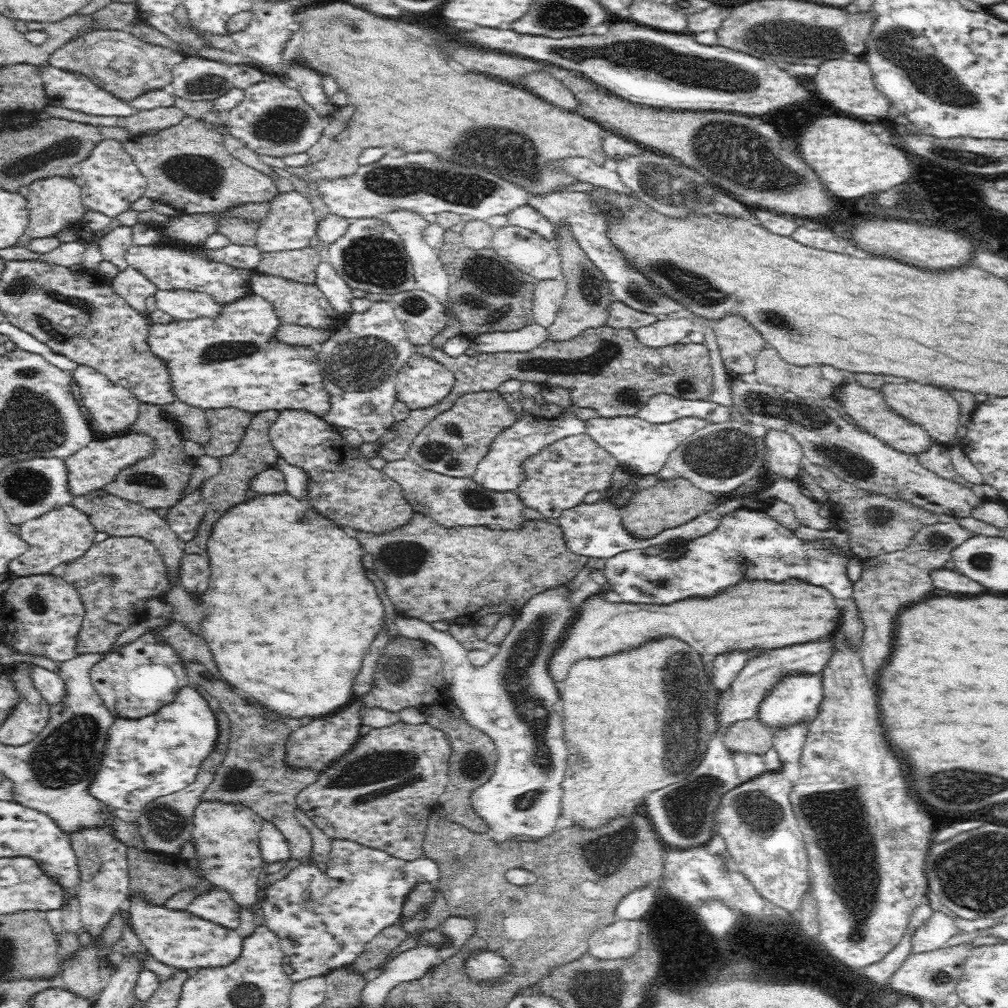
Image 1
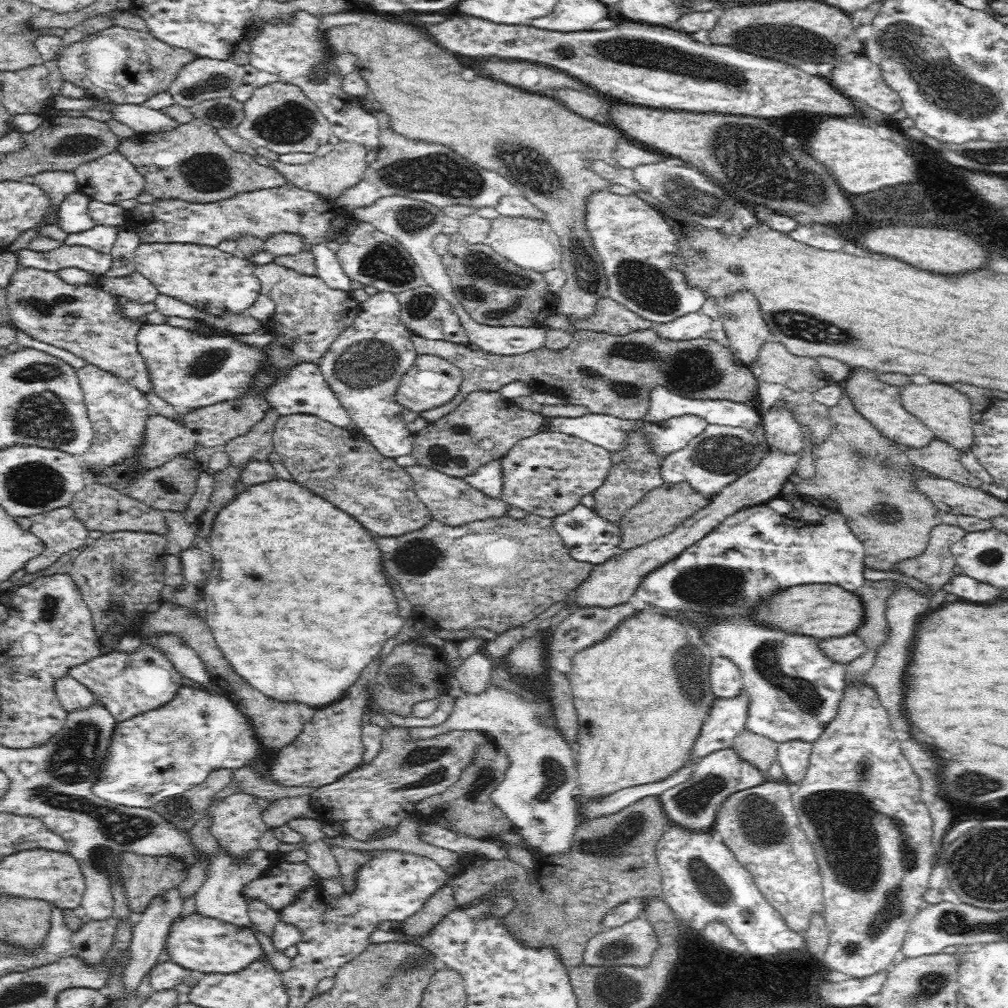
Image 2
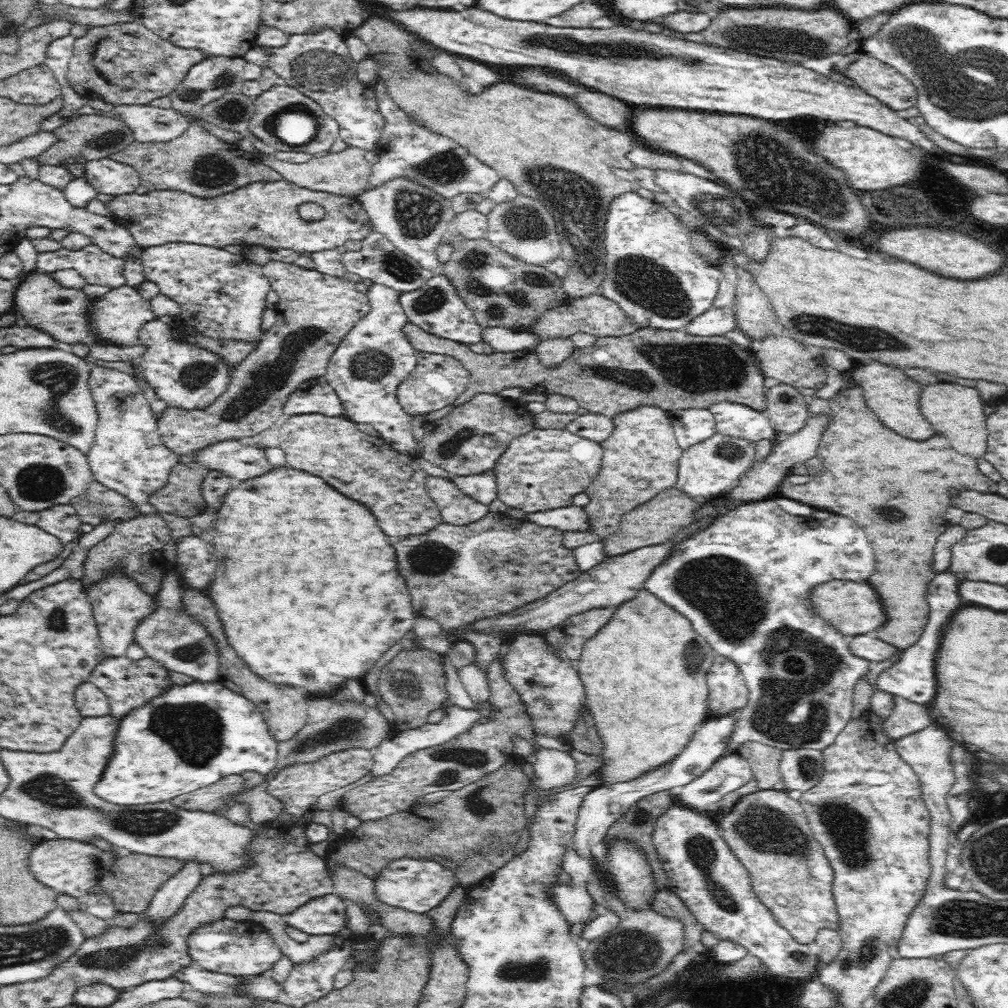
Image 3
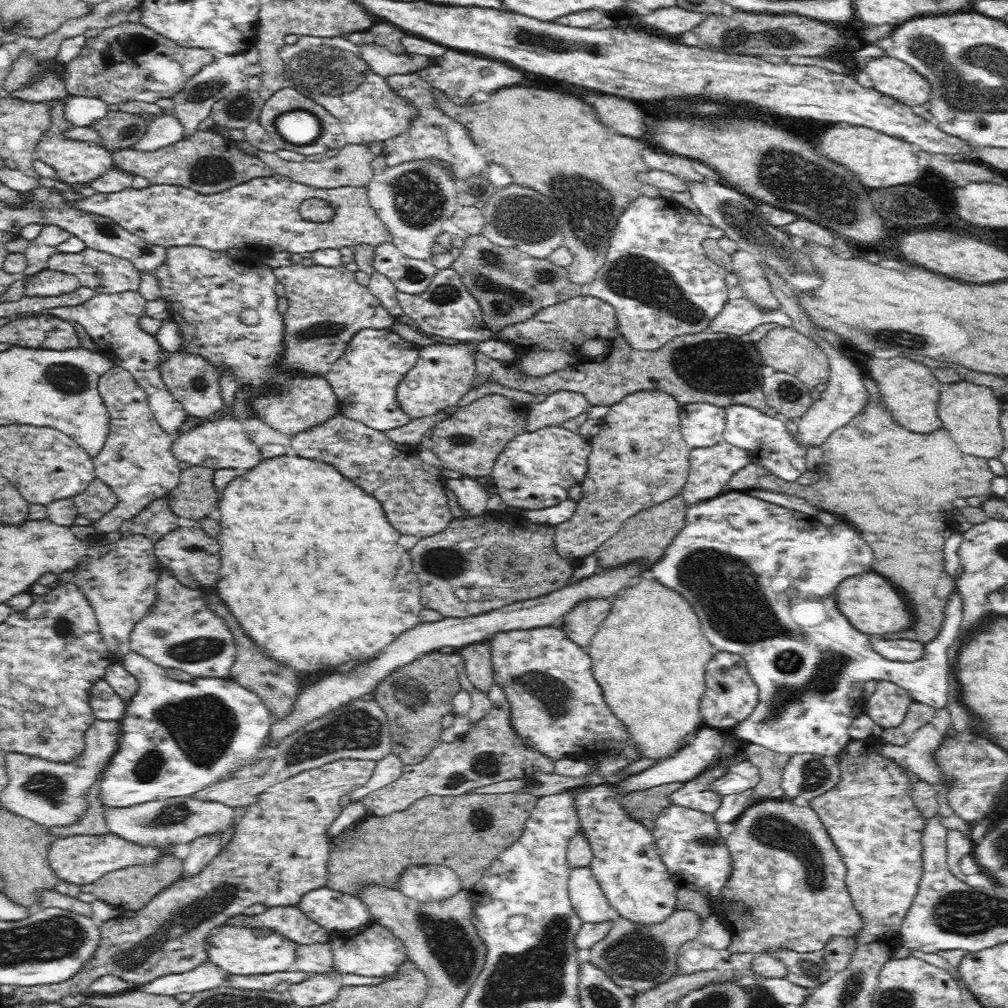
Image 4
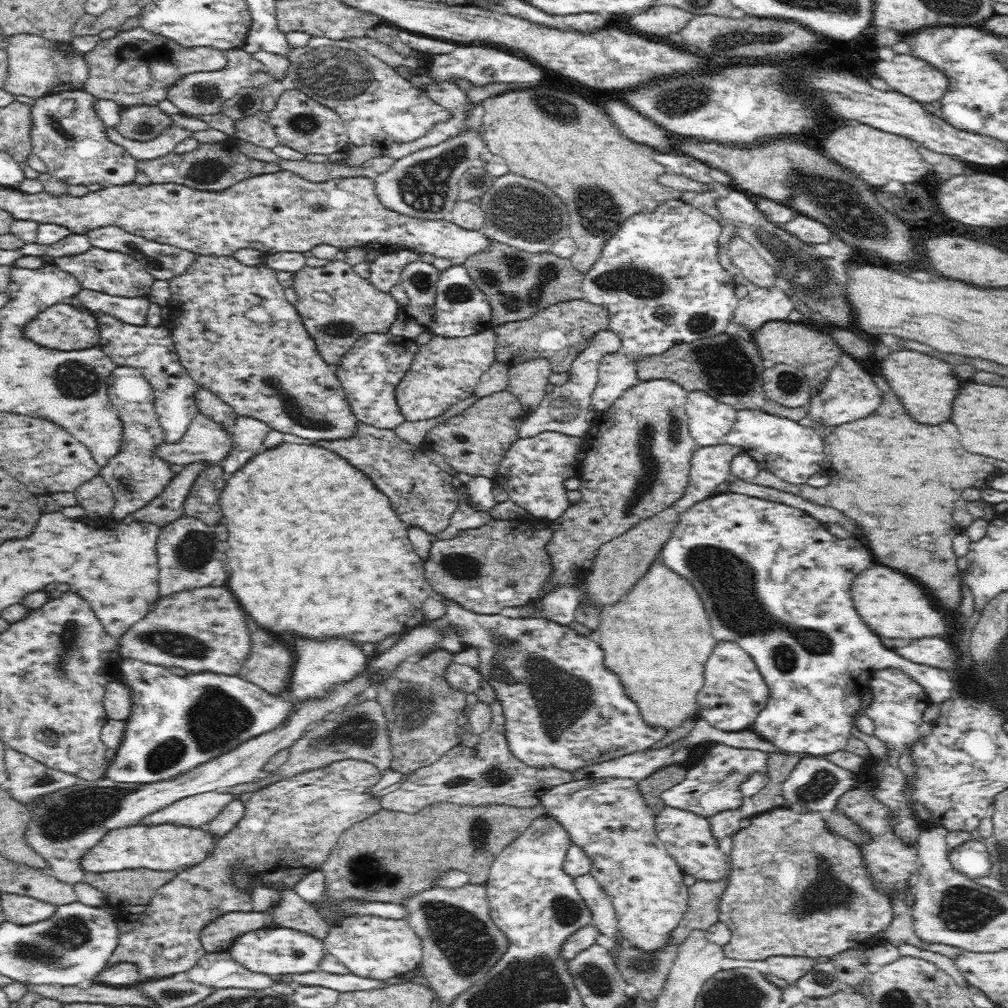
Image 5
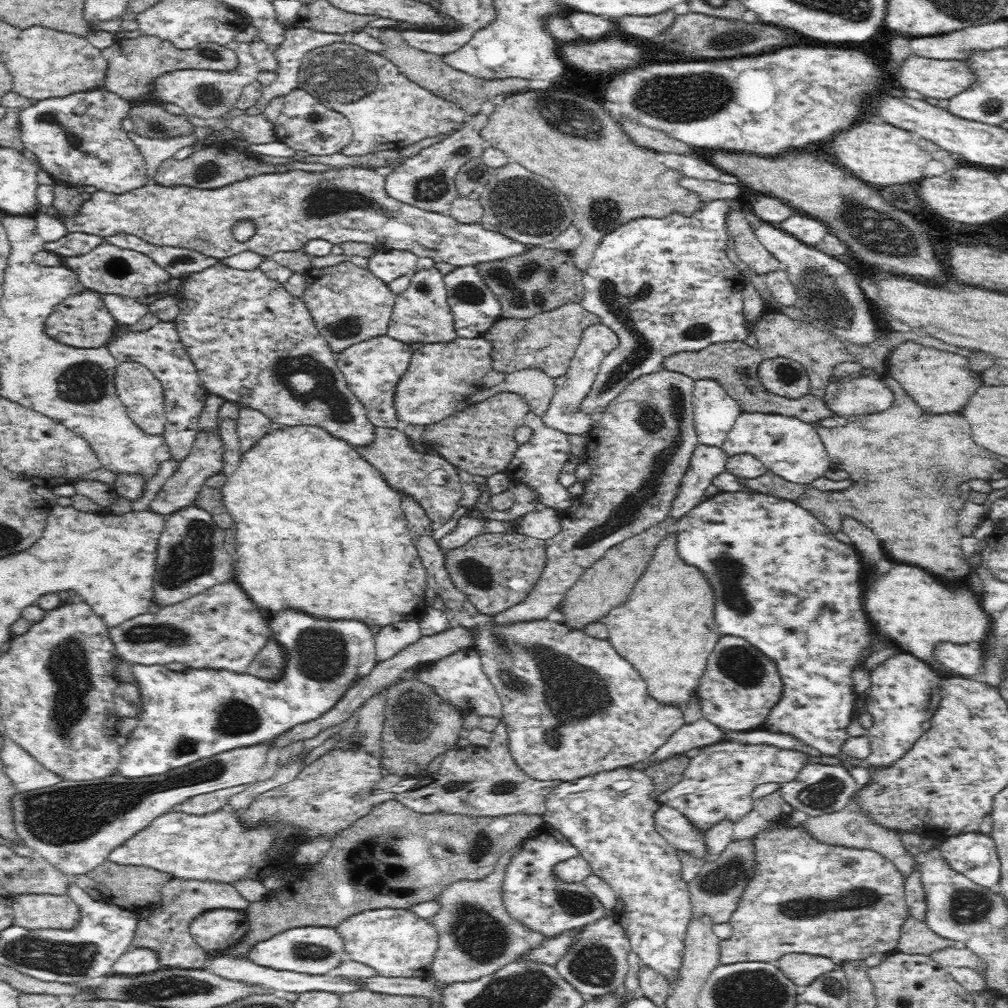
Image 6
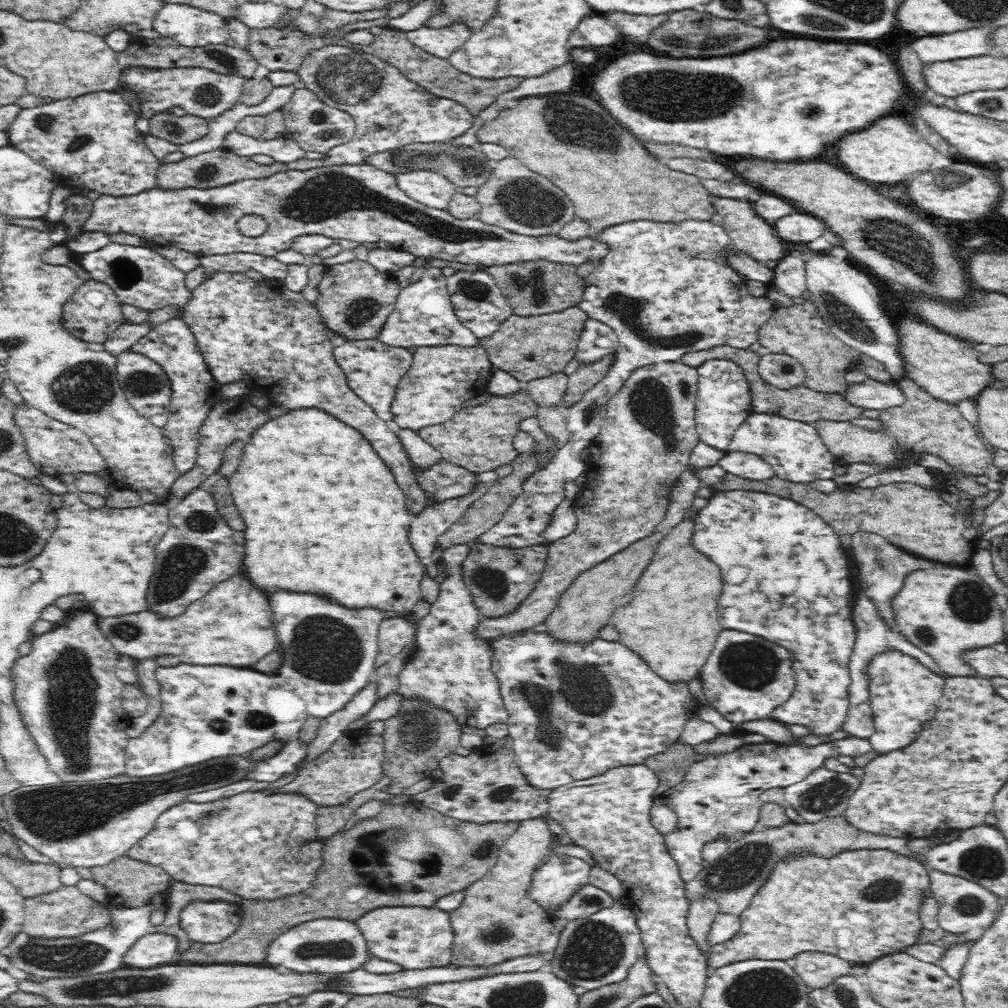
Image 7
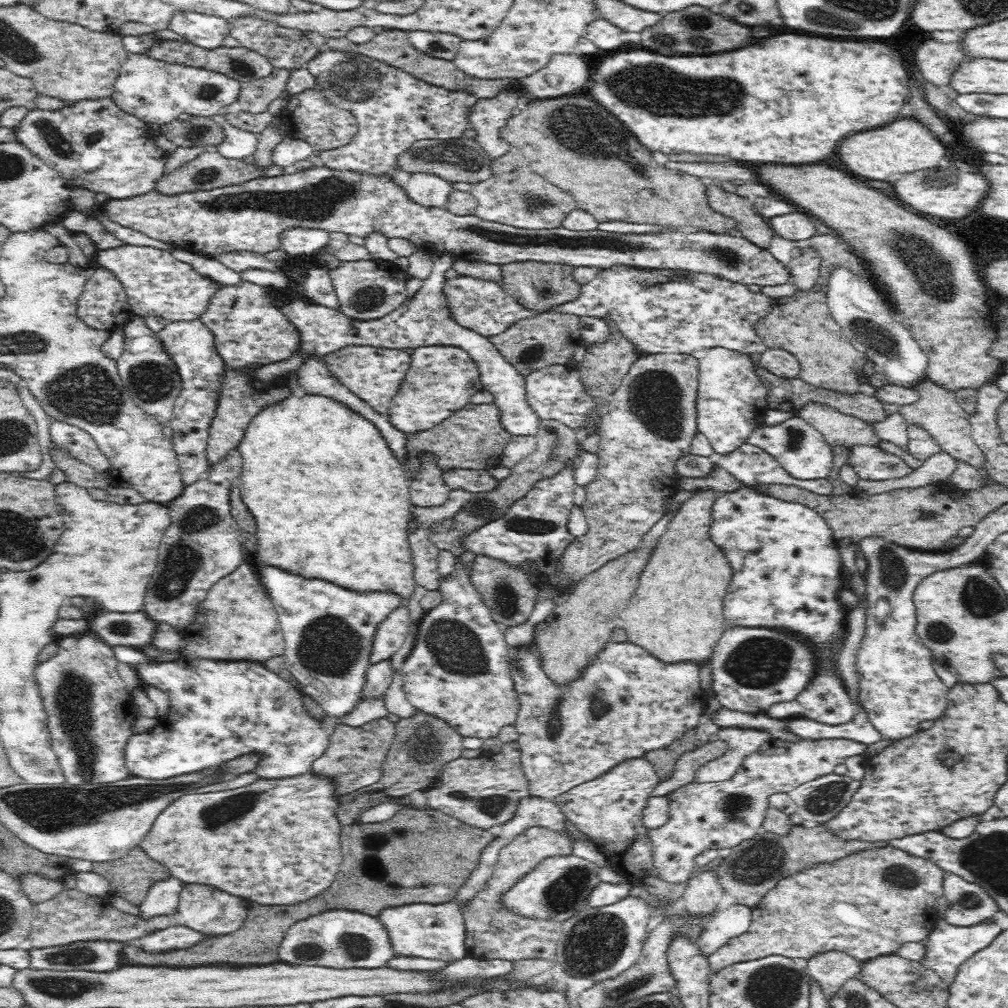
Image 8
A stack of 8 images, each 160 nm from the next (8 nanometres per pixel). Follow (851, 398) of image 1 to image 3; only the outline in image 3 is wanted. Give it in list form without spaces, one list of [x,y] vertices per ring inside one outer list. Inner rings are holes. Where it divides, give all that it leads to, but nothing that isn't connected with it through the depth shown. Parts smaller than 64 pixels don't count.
[[[868,362],[852,370],[850,376],[852,376],[850,385],[857,386],[862,391],[862,398],[866,406],[886,428],[890,428],[892,432],[896,432],[904,438],[918,440],[918,442],[924,442],[937,434],[918,408],[921,385],[904,376],[903,372],[890,368],[890,366],[882,366],[879,362]]]

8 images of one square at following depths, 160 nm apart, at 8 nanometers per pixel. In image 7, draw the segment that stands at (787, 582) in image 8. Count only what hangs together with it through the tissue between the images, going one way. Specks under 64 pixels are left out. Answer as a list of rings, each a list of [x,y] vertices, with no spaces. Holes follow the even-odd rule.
[[[728,452],[718,464],[727,474],[744,479],[756,481],[776,477],[770,465],[755,454]],[[718,490],[713,492],[709,498],[710,502],[705,508],[696,510],[694,515],[693,527],[690,543],[692,549],[696,550],[699,554],[704,554],[710,562],[714,562],[720,572],[722,572],[722,596],[718,602],[718,618],[720,624],[726,630],[736,630],[738,632],[752,634],[777,644],[788,651],[790,657],[790,668],[794,677],[794,692],[786,702],[783,702],[777,709],[773,710],[771,718],[783,725],[798,725],[806,726],[807,732],[812,736],[830,736],[836,730],[842,728],[845,718],[849,711],[849,686],[851,678],[849,677],[849,662],[853,656],[853,650],[856,642],[856,626],[853,623],[853,605],[856,595],[854,586],[852,586],[852,562],[851,557],[840,544],[839,535],[835,532],[834,528],[824,522],[818,514],[810,512],[806,506],[798,506],[798,502],[793,499],[776,497],[774,494],[767,494],[765,491],[756,490]]]

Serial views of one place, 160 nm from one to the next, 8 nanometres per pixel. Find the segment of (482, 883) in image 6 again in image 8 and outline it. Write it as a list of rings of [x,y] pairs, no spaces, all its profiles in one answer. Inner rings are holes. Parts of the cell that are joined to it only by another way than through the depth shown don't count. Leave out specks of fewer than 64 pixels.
[[[541,826],[525,828],[512,842],[506,843],[497,852],[497,861],[486,886],[470,902],[460,905],[465,926],[464,948],[467,957],[501,959],[514,963],[532,959],[545,962],[553,960],[558,940],[562,936],[562,922],[520,915],[504,905],[502,896],[545,858],[570,854],[571,845],[562,833],[555,833]]]

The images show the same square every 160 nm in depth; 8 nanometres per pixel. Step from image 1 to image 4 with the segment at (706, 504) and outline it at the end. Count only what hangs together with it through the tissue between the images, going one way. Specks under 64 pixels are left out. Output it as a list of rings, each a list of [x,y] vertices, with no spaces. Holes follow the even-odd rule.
[[[680,494],[670,497],[649,509],[640,510],[620,524],[619,531],[606,540],[595,552],[599,568],[615,567],[616,565],[640,559],[650,568],[678,537],[678,533],[686,526],[689,504]]]

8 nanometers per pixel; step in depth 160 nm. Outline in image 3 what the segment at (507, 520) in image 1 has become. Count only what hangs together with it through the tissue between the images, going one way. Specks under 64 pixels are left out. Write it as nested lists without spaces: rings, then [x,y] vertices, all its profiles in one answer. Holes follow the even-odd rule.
[[[426,475],[424,490],[446,524],[467,525],[481,521],[489,514],[488,505],[465,494],[450,478]]]

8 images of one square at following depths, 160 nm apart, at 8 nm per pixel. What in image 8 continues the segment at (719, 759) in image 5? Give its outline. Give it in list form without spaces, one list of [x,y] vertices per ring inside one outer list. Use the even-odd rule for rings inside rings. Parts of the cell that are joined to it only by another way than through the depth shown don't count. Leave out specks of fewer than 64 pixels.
[[[845,738],[810,740],[792,744],[770,739],[756,752],[748,754],[737,771],[725,781],[699,783],[692,781],[669,792],[670,820],[661,827],[649,829],[654,847],[654,865],[662,880],[675,884],[692,876],[697,868],[696,858],[706,849],[719,849],[724,853],[745,840],[756,836],[762,826],[765,810],[770,806],[768,797],[774,793],[789,793],[793,788],[834,772],[835,766],[844,764],[852,756],[863,756],[868,745]]]

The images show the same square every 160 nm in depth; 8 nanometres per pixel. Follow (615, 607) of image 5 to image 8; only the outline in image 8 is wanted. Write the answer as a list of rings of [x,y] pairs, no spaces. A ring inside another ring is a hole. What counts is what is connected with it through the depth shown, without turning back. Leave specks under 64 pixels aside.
[[[698,490],[695,496],[682,503],[669,522],[650,556],[646,570],[642,571],[638,588],[620,614],[627,641],[641,646],[656,660],[664,664],[698,664],[708,661],[716,642],[724,630],[722,598],[730,584],[732,570],[718,548],[706,536],[711,523],[711,510],[718,492]]]

